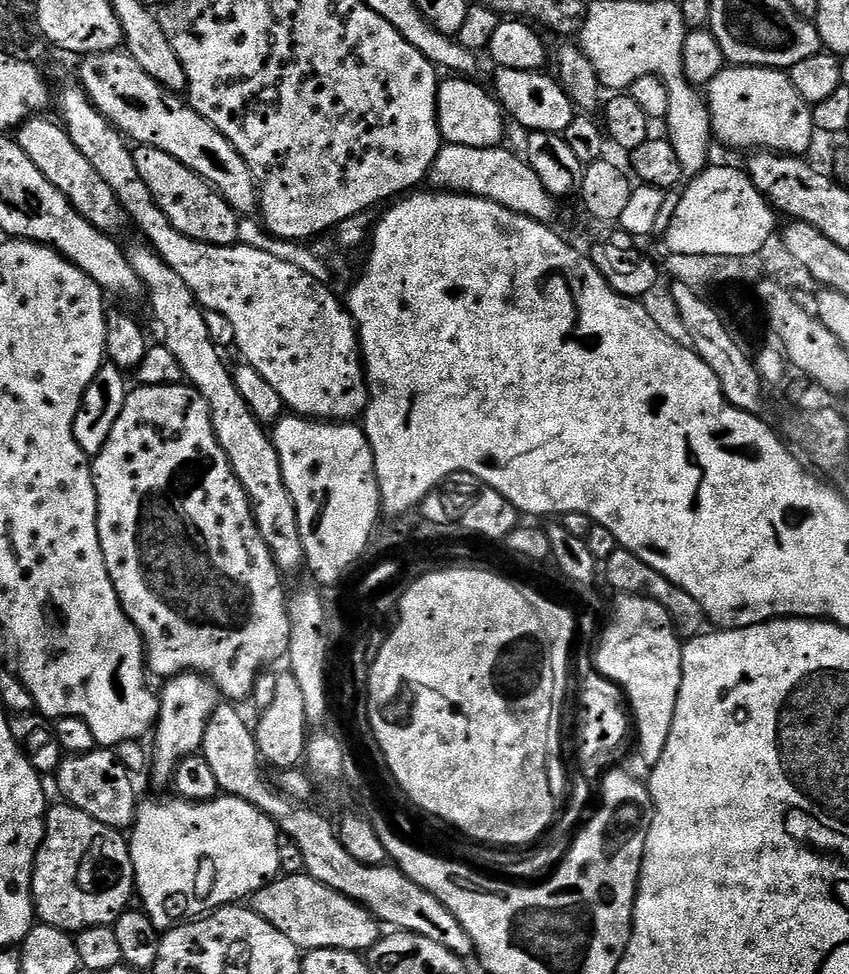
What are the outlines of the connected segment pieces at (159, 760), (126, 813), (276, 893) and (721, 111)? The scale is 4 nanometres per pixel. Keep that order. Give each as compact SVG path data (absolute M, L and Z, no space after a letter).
M180 672L167 677L163 684L158 694L159 714L154 725L154 750L151 749L148 768L149 773L152 772L152 782L158 788L171 785L182 758L197 755L203 749L209 718L222 700L212 681L197 672Z
M93 747L93 752L84 752L81 756L61 759L60 767L54 773L56 788L67 803L73 804L82 814L98 818L106 826L117 830L131 829L136 823L136 788L132 785L133 773L117 758L115 751Z
M281 875L258 889L250 897L250 907L254 914L266 918L274 930L282 930L294 946L305 953L314 950L346 950L367 953L380 941L382 925L358 902L322 886L312 876Z
M726 66L706 85L708 113L712 119L712 135L717 141L732 148L747 150L771 150L781 154L803 157L804 151L812 144L812 136L817 135L812 121L813 105L808 104L794 90L794 82L787 71L778 68L742 68Z

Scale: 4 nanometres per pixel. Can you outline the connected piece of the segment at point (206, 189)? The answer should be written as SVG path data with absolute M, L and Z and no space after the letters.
M137 147L134 151L134 166L142 174L142 182L150 186L150 194L156 205L170 218L170 222L182 234L202 244L234 244L241 239L241 217L220 197L219 192L207 184L194 170L182 166L178 158L157 148Z

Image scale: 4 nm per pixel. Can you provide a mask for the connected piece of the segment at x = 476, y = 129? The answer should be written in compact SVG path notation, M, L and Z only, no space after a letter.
M472 78L441 79L436 90L436 117L441 137L458 146L494 148L505 143L506 113L491 91L488 92Z

